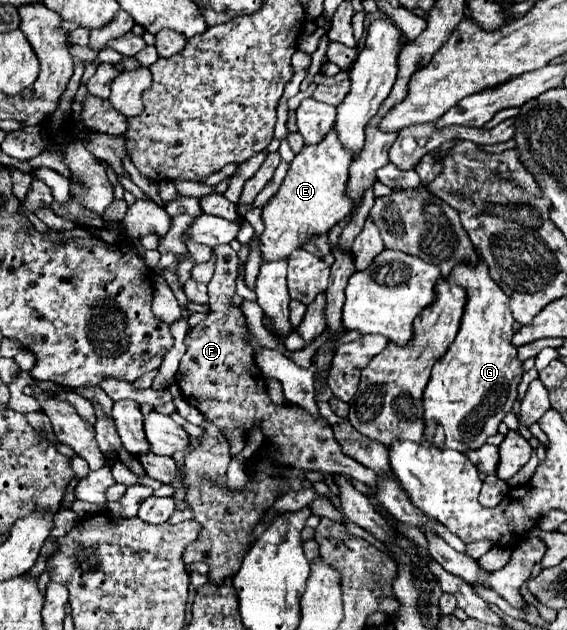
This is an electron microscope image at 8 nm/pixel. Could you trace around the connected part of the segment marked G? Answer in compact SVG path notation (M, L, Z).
M481 260L475 268L461 264L451 272L449 280L463 286L469 300L459 334L447 354L435 362L423 394L425 438L431 442L435 430L441 426L445 430L445 448L465 454L481 448L487 438L497 434L505 414L513 408L523 366L517 358L517 348L511 344L515 320L507 294L493 282L487 266Z

